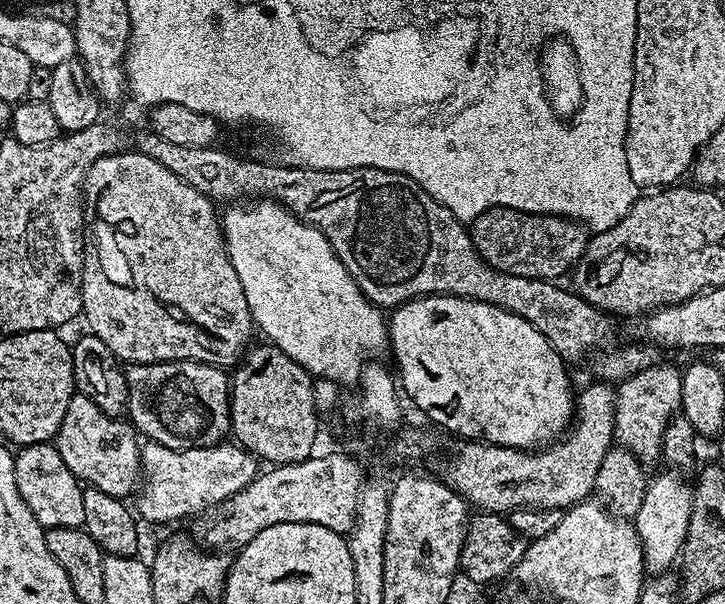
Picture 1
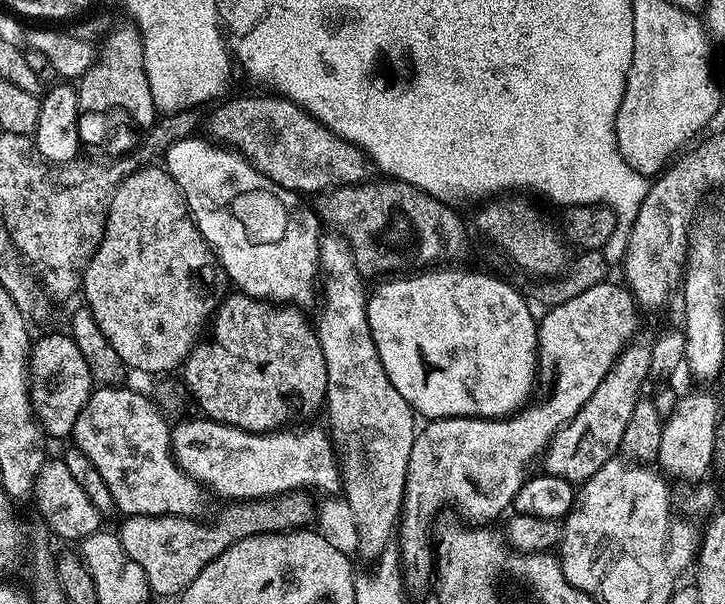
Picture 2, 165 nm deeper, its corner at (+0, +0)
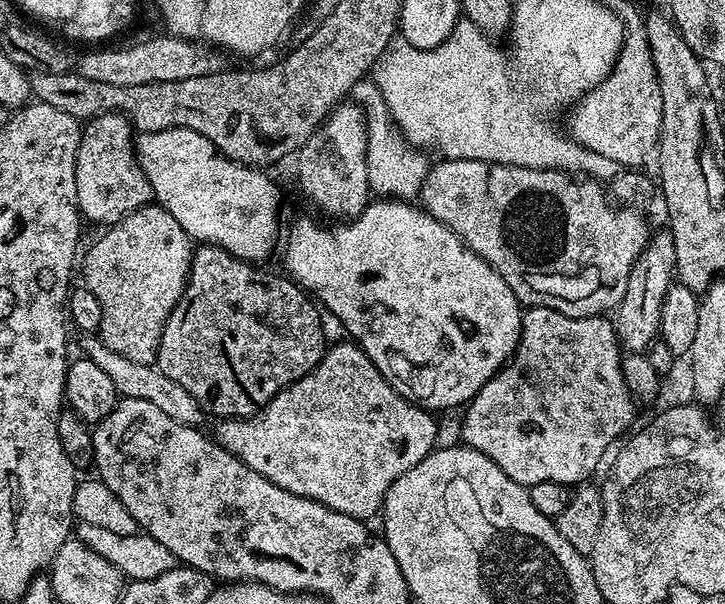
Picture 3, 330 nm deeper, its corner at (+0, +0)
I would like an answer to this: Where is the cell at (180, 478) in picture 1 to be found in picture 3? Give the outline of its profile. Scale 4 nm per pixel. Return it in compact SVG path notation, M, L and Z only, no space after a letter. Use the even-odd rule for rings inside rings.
M347 342L348 344L336 344L325 351L324 356L320 360L320 364L312 372L306 373L301 380L291 384L289 388L284 388L275 396L262 411L251 418L224 418L219 421L220 424L216 428L214 440L221 448L224 448L231 456L236 456L245 464L250 466L250 470L254 470L258 474L262 474L262 478L266 478L278 486L282 490L286 490L295 496L304 496L307 500L317 500L322 506L326 506L330 510L334 510L338 514L346 514L355 520L371 521L371 516L381 511L384 503L384 495L390 490L390 486L402 474L406 474L406 470L410 470L422 458L426 458L428 453L437 447L436 441L436 420L431 411L425 410L419 406L413 407L409 401L403 396L397 394L392 387L382 378L382 374L374 366L374 362L370 362L370 358L365 354L364 349L355 342Z

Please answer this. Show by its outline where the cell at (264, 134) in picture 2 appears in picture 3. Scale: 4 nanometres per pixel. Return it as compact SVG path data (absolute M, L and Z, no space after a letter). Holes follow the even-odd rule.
M444 158L439 162L441 164L433 163L425 174L425 180L418 193L419 207L438 222L445 224L470 251L481 256L504 279L506 286L510 286L510 290L516 295L521 305L549 308L567 316L596 316L611 313L616 305L622 302L622 294L626 292L630 270L642 254L642 250L648 245L650 225L641 213L639 216L638 213L632 212L636 210L628 206L613 206L605 189L599 183L588 178L579 180L575 175L554 168L519 168L513 164L491 164L485 160L453 160L451 158Z

